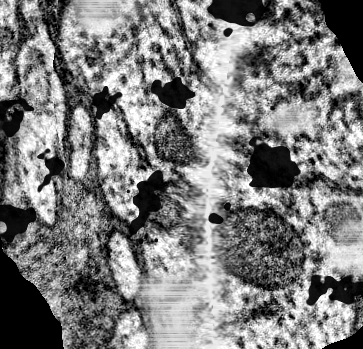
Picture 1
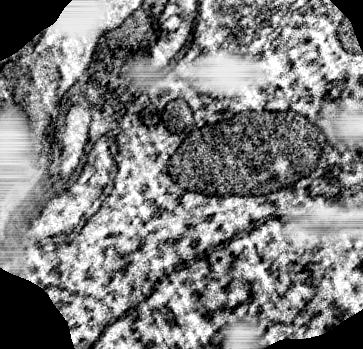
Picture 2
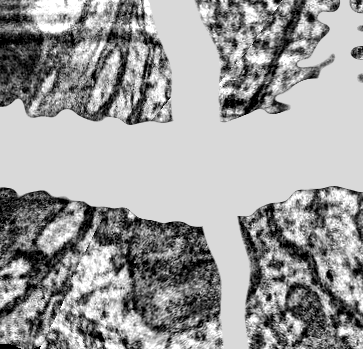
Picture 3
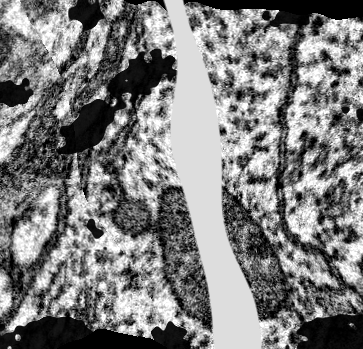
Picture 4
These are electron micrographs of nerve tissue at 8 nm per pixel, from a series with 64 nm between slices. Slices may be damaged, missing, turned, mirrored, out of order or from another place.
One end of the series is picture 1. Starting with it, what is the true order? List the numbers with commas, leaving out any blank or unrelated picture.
1, 3, 4, 2

